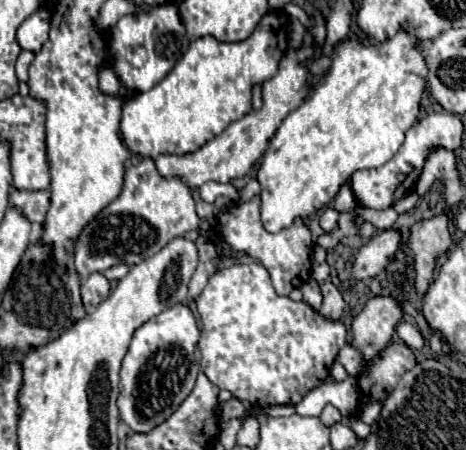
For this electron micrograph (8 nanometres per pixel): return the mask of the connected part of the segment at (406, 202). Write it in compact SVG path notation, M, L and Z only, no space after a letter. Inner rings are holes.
M411 192L410 194L408 194L408 196L405 196L402 199L395 202L393 207L404 208L404 213L406 213L407 211L415 208L419 200L419 195L416 192Z

